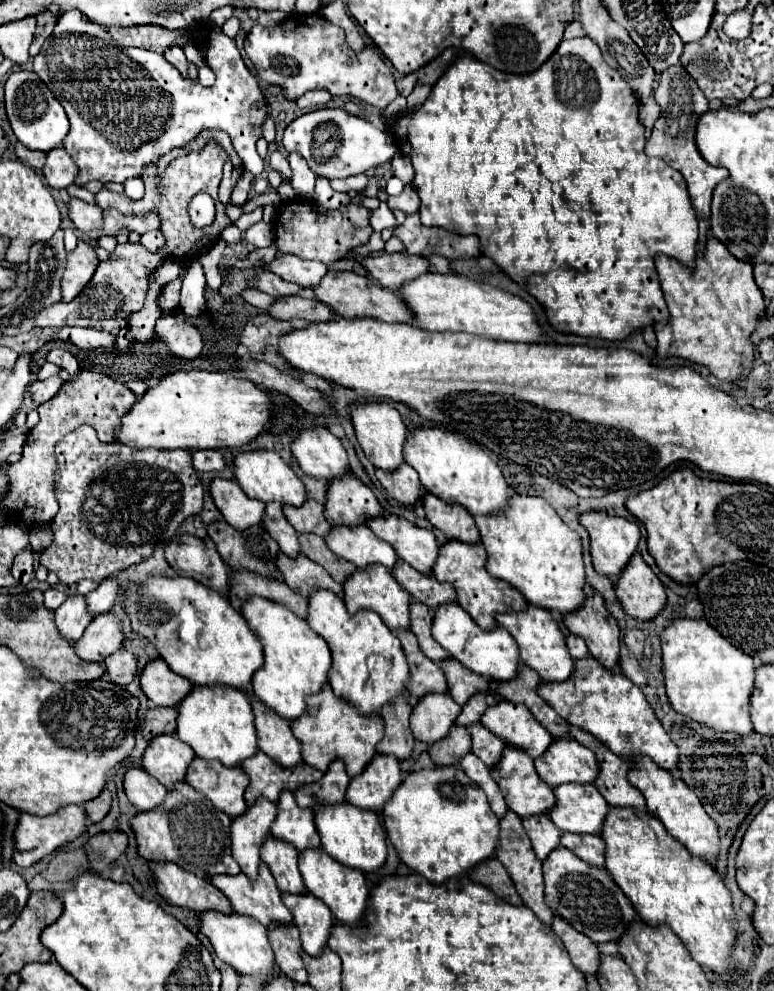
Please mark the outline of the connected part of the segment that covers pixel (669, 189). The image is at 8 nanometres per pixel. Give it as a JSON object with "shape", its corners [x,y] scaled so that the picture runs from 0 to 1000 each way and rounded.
{"shape":[[[761,37],[748,39],[727,39],[712,60],[702,64],[694,72],[678,76],[663,76],[637,70],[624,62],[598,53],[593,55],[578,72],[559,86],[552,102],[523,116],[492,116],[497,128],[505,128],[508,138],[513,142],[513,150],[531,158],[536,181],[534,187],[544,201],[544,223],[552,229],[572,229],[593,237],[614,235],[621,241],[621,255],[634,259],[663,284],[676,288],[696,306],[709,314],[709,326],[727,336],[745,336],[753,340],[774,340],[774,342],[807,342],[815,334],[828,334],[833,328],[844,328],[846,324],[862,324],[862,310],[851,290],[849,273],[844,267],[844,259],[849,255],[859,255],[864,259],[877,261],[882,267],[890,267],[898,261],[898,245],[901,245],[901,219],[898,211],[890,203],[890,195],[885,189],[885,181],[877,173],[864,169],[854,158],[833,156],[833,128],[823,118],[826,102],[813,90],[813,86],[802,80],[802,76],[787,68],[774,51],[774,45]]]}

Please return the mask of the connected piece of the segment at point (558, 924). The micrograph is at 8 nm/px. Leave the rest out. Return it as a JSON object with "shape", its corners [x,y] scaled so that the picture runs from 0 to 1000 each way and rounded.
{"shape":[[[717,925],[712,935],[725,946],[727,954],[733,956],[733,962],[735,962],[740,974],[748,976],[758,984],[771,984],[774,982],[774,968],[776,968],[774,956],[769,952],[764,952],[764,948],[758,948],[753,941],[743,939],[730,927]]]}

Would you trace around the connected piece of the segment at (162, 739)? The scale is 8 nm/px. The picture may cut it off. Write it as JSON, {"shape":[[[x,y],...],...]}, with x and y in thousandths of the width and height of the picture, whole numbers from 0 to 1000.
{"shape":[[[205,742],[193,748],[185,762],[185,774],[208,792],[213,792],[216,798],[224,798],[226,792],[239,786],[242,774],[252,764],[252,758],[226,742]]]}

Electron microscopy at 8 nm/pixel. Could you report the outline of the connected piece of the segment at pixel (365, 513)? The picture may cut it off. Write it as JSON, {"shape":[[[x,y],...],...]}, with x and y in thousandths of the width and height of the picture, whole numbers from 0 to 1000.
{"shape":[[[446,479],[425,487],[420,506],[420,524],[428,530],[472,530],[474,524],[492,522],[492,510],[482,495],[459,479]]]}

